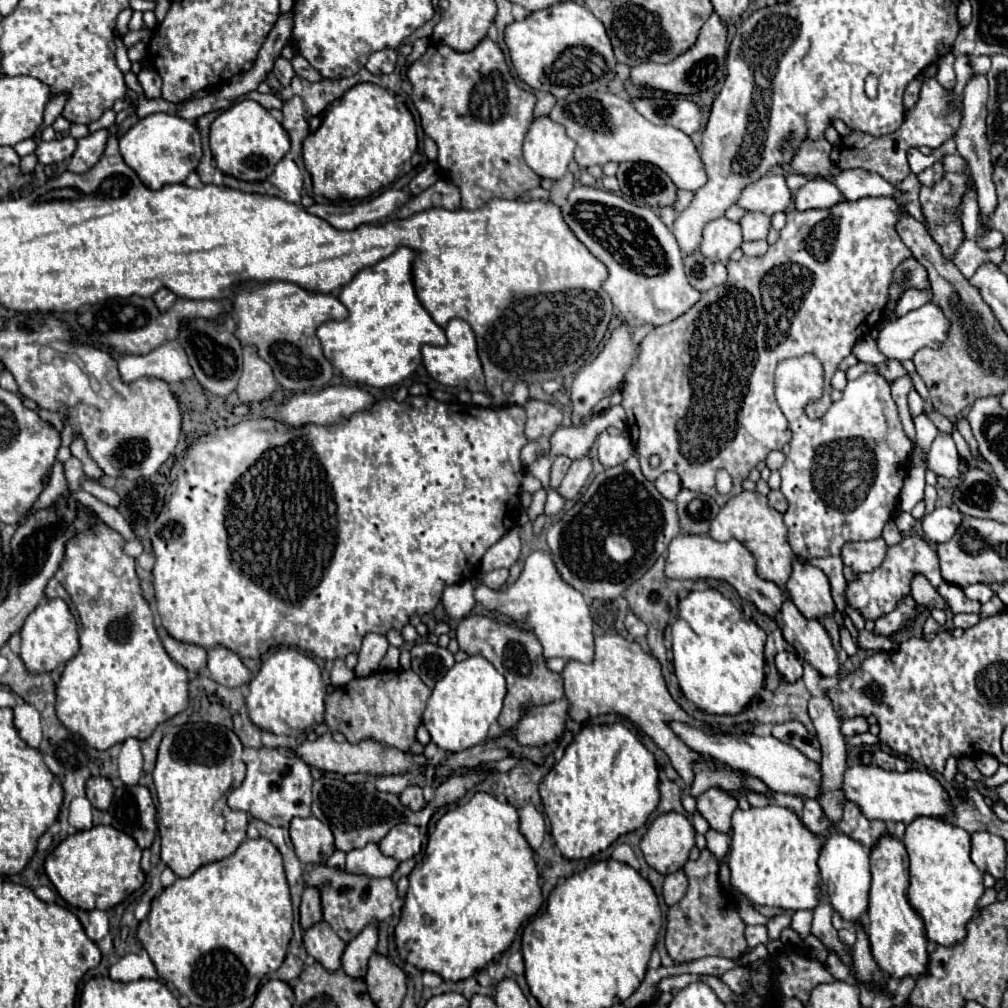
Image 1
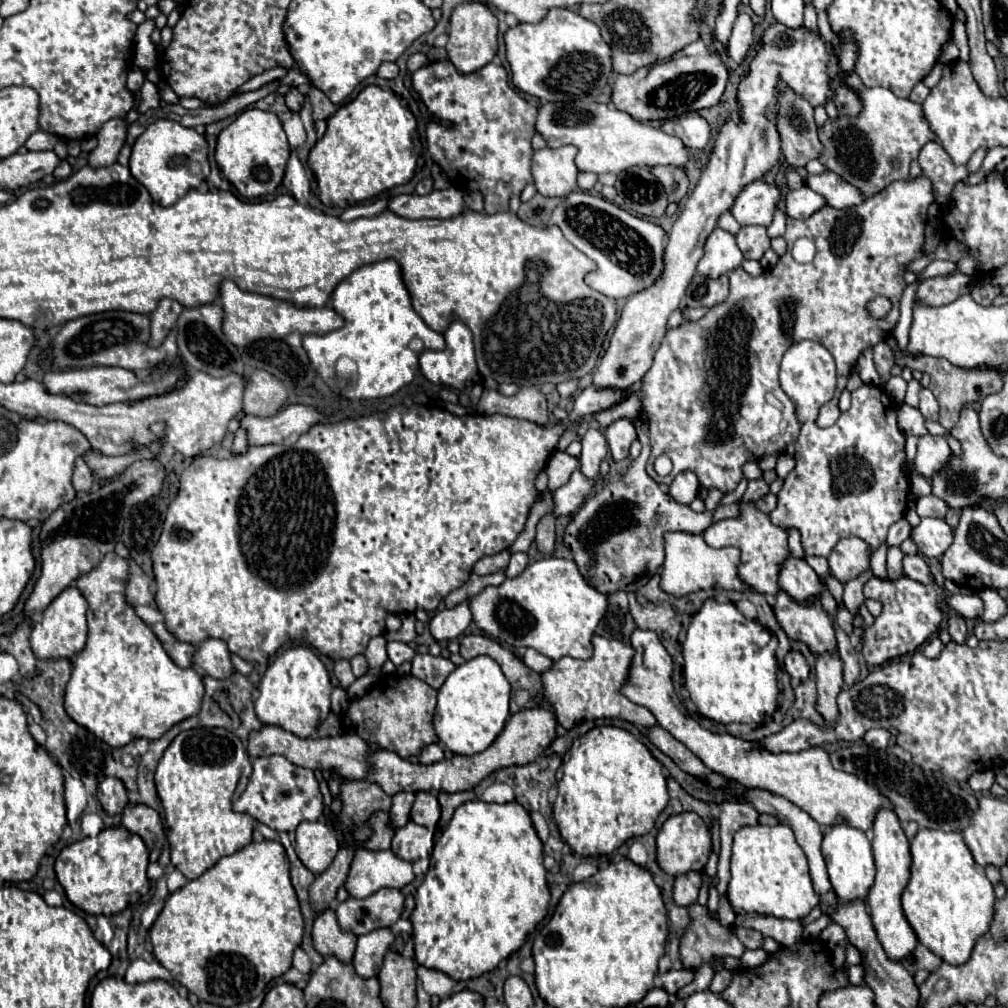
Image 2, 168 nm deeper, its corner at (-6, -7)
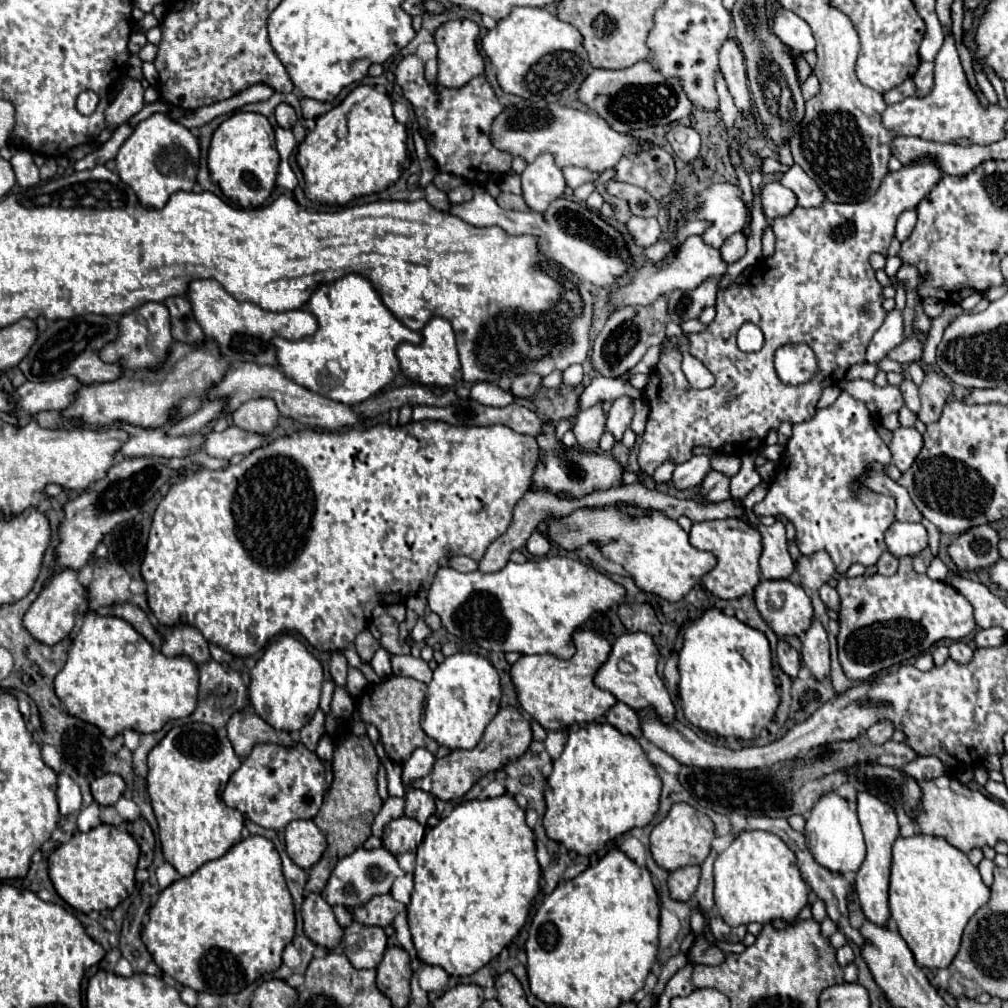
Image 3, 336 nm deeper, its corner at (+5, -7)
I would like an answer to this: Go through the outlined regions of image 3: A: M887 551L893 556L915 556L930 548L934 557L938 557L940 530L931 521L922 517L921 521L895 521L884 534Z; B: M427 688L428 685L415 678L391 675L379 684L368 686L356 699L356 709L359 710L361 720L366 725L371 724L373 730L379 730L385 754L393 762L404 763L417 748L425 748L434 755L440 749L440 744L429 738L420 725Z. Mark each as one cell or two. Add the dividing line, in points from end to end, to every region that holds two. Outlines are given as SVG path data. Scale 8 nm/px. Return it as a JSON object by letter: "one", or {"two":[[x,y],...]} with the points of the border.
{"A":{"two":[[921,521],[920,523],[927,532],[929,546]]},"B":"one"}

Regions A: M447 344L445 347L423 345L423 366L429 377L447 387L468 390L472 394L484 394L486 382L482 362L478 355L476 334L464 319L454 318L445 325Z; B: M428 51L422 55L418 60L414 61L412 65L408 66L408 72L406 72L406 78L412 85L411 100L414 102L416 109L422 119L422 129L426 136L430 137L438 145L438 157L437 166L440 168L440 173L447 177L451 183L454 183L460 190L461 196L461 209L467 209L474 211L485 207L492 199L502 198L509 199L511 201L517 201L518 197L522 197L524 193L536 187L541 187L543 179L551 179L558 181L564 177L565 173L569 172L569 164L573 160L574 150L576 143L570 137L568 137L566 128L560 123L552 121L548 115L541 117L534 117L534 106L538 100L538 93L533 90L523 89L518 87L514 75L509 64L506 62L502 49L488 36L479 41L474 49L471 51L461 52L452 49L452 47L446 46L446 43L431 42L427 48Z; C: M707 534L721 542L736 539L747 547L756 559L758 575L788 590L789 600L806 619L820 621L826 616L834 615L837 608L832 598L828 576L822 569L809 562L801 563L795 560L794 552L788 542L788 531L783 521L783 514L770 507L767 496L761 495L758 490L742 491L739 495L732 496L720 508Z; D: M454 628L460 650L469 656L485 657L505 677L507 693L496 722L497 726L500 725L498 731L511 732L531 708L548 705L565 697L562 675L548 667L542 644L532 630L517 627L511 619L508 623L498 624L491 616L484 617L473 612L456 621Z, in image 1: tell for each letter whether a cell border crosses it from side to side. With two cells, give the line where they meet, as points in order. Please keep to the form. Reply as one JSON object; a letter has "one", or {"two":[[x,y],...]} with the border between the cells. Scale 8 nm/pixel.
{"A":"one","B":{"two":[[535,117],[529,124],[522,141],[522,157],[527,166],[543,178]]},"C":{"two":[[794,559],[792,561],[792,570],[784,585],[785,587]]},"D":"one"}

